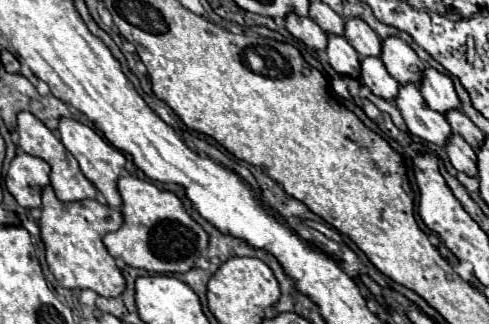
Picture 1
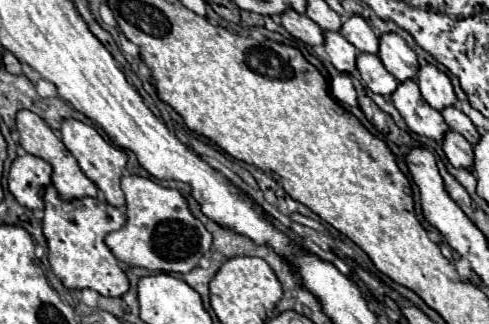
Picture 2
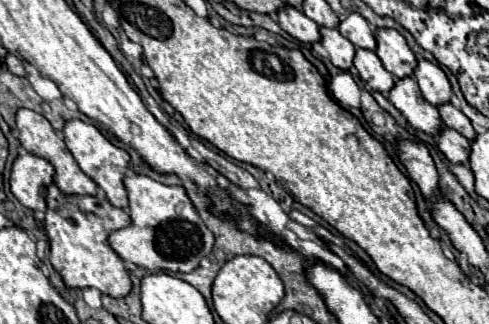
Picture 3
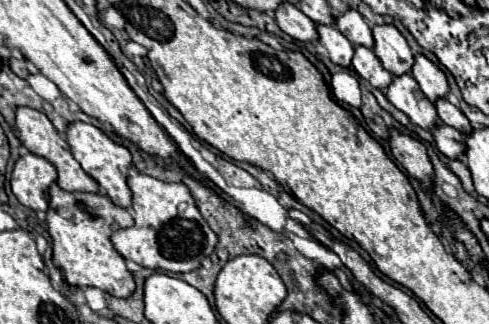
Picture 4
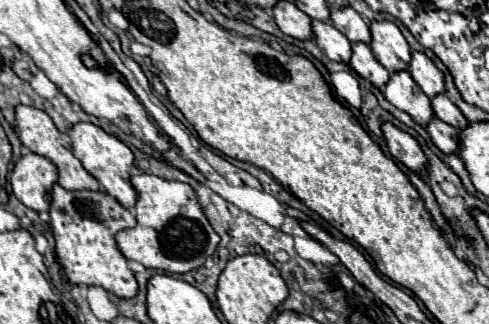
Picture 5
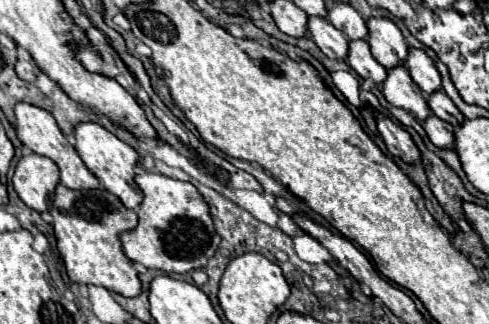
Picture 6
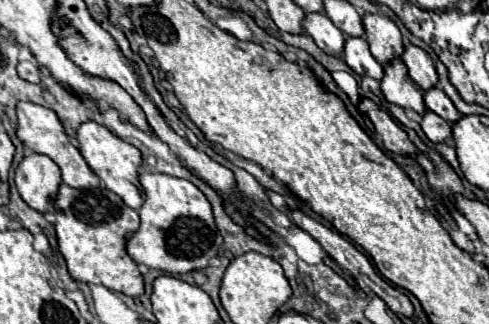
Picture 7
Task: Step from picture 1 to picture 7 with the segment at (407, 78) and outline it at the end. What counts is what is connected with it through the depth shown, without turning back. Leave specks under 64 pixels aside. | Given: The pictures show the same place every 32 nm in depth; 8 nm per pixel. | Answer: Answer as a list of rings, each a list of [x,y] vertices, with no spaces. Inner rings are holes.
[[[362,14],[362,24],[370,52],[372,56],[376,56],[376,60],[380,60],[380,64],[386,64],[388,60],[400,56],[400,52],[404,50],[402,34],[388,16]]]

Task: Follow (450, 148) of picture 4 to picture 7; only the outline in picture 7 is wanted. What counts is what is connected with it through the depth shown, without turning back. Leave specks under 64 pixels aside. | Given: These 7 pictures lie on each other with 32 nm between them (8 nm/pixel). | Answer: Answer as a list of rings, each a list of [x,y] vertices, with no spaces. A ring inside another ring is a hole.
[[[426,110],[422,114],[422,120],[420,120],[420,126],[424,130],[424,134],[432,140],[432,142],[448,142],[450,136],[448,136],[448,122],[444,118],[440,118],[436,112],[432,110]]]

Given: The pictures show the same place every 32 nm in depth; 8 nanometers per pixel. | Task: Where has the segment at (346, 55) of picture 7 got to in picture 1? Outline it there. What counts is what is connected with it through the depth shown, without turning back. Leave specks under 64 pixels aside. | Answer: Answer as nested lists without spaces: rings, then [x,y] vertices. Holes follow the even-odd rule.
[[[364,56],[360,58],[360,78],[364,86],[368,86],[376,96],[382,96],[384,100],[392,102],[400,84],[388,74],[382,60],[376,56]]]

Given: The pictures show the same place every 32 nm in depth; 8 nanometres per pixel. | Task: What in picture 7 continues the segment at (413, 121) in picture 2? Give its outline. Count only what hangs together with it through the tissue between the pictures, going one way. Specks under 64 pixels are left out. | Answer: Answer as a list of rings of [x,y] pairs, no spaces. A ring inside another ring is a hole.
[[[398,58],[384,64],[384,76],[380,80],[380,90],[384,98],[392,104],[398,104],[402,108],[412,108],[418,114],[424,114],[426,110],[420,88],[412,84],[412,78],[408,76],[404,62]]]

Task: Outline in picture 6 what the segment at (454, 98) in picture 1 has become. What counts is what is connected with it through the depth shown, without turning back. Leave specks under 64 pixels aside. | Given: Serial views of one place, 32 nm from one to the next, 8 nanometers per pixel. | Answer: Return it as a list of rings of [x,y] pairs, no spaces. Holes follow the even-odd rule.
[[[408,48],[406,68],[408,68],[412,80],[414,80],[426,94],[432,94],[432,92],[440,90],[440,72],[436,70],[432,58],[430,58],[424,50]]]

